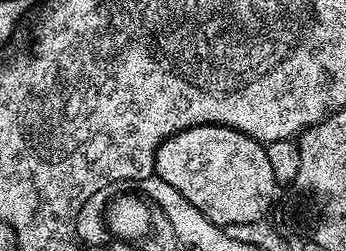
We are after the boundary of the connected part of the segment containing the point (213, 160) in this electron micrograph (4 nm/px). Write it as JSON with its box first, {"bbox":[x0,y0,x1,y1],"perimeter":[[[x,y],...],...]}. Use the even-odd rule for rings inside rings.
{"bbox":[153,126,279,228],"perimeter":[[[192,126],[171,135],[158,148],[153,169],[156,177],[171,184],[171,188],[183,195],[196,210],[203,212],[207,220],[222,228],[231,224],[262,221],[268,215],[265,213],[273,206],[273,193],[278,193],[279,190],[275,175],[271,172],[271,164],[267,160],[265,146],[230,126]]]}

